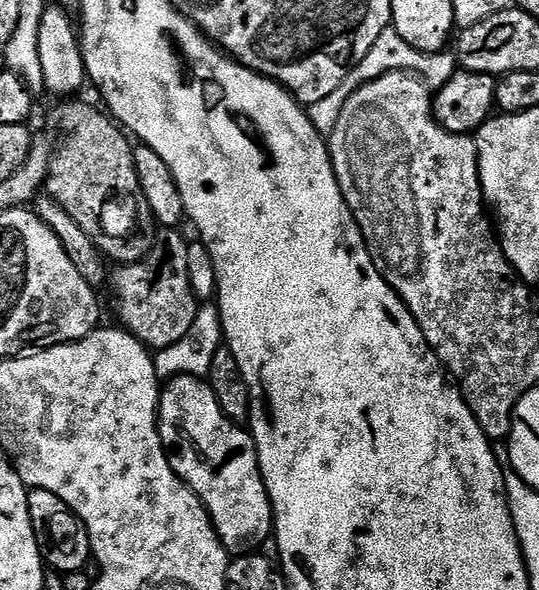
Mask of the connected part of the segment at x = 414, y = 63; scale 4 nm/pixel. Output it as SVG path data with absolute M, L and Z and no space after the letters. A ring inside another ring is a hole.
M394 26L387 27L381 33L381 37L377 37L377 41L373 41L373 49L369 49L369 53L365 53L363 60L347 74L345 81L341 81L339 88L333 93L329 93L329 97L325 97L325 101L317 101L306 108L307 115L313 121L315 128L320 133L334 132L337 117L349 96L358 87L364 87L369 81L390 71L406 71L407 74L414 75L432 88L438 89L445 86L447 80L456 74L457 64L450 54L413 49L413 45L409 45L409 41L405 41L405 37L401 37L401 33L397 33Z

